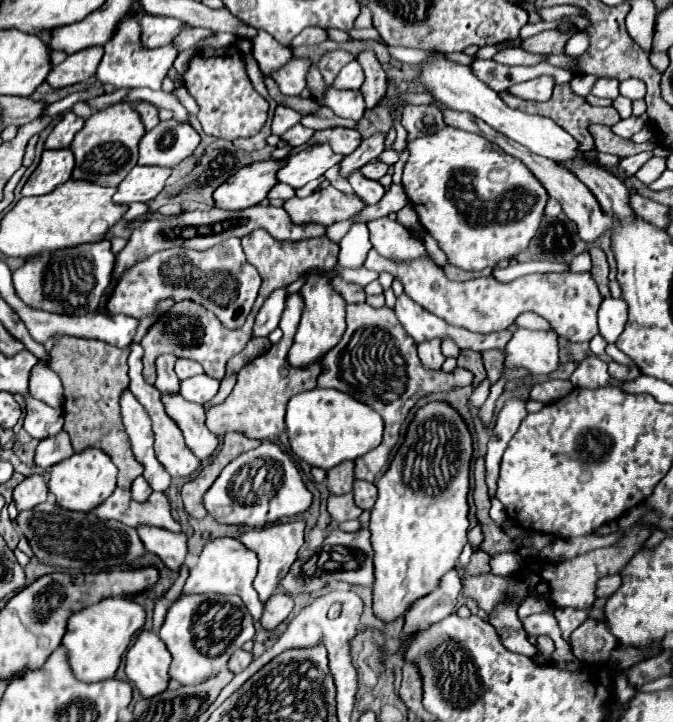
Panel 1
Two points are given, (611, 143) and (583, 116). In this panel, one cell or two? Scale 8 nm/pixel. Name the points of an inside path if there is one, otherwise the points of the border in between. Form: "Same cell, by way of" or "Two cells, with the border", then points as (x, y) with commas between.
Two cells, with the border (594, 149), (594, 140), (593, 136), (591, 136), (591, 133), (589, 132), (589, 126), (591, 124), (604, 124), (605, 126), (611, 127)

